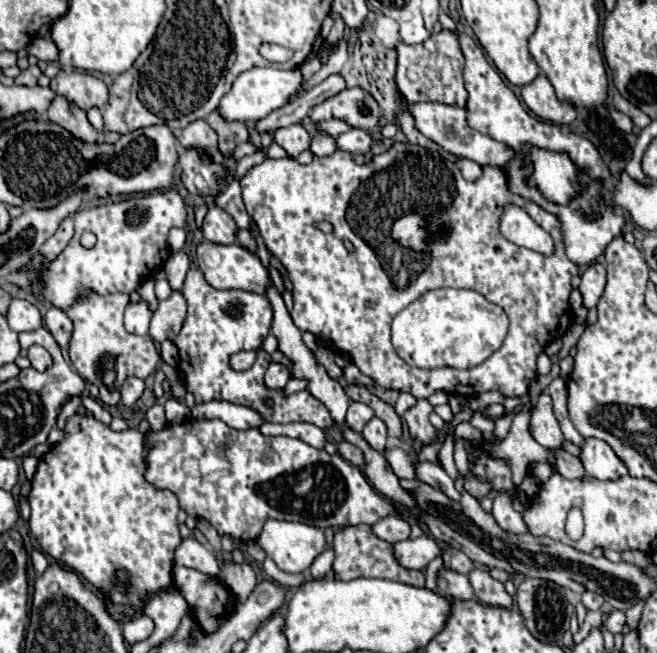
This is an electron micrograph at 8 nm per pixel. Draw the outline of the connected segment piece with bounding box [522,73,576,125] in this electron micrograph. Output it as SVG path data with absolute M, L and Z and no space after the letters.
M540 73L532 83L522 87L522 99L540 119L558 125L568 125L576 119L576 107L556 97L554 87L544 73Z

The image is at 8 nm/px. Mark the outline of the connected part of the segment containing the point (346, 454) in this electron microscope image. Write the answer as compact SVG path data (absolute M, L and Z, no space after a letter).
M342 441L342 443L338 443L338 453L340 453L346 461L350 461L352 465L364 469L366 459L364 459L364 453L362 453L356 445L352 445L352 443L348 443L348 441Z

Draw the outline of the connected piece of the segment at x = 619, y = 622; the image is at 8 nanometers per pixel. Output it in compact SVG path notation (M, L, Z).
M614 609L610 615L608 615L608 619L606 619L606 629L610 631L610 633L622 633L622 627L624 627L624 623L626 623L626 617L624 617L624 613L622 611L618 611L618 609Z

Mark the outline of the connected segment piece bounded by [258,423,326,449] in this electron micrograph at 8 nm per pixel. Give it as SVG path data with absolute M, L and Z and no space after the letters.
M262 423L258 427L258 431L262 435L288 435L294 439L300 439L316 449L326 445L326 435L320 427L310 425L310 423L288 423L288 425L276 425L276 423Z

